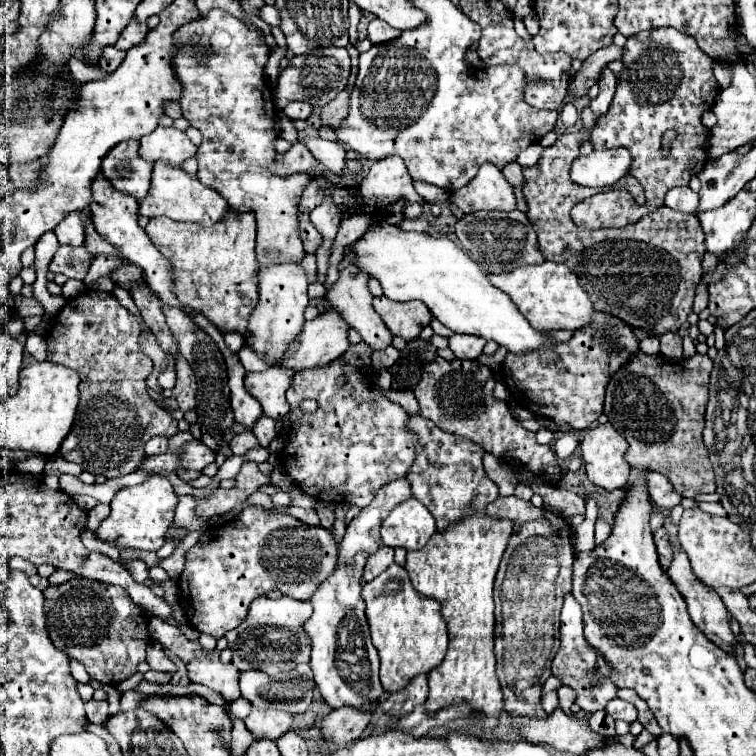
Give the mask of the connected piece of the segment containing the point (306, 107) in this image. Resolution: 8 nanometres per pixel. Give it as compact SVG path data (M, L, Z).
M293 101L293 103L289 103L285 109L283 109L283 113L289 117L289 119L309 119L309 115L311 115L311 105L309 103L303 103L303 101Z

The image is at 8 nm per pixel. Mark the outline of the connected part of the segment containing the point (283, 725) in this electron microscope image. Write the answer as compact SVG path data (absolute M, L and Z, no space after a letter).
M253 709L251 715L245 719L245 727L251 731L251 735L255 739L279 739L285 731L291 729L291 721L293 715L291 713L283 713L283 711L275 711L275 709Z

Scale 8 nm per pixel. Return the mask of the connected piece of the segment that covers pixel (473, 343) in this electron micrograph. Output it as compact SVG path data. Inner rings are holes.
M453 335L449 337L449 349L459 359L477 359L483 353L485 339L477 339L475 335Z

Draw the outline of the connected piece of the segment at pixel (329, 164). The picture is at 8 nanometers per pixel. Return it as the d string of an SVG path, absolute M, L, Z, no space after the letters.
M305 137L303 139L305 145L309 147L311 155L323 165L323 169L327 169L329 173L341 177L343 169L345 169L345 149L341 143L333 143L333 141L325 141L321 137Z

